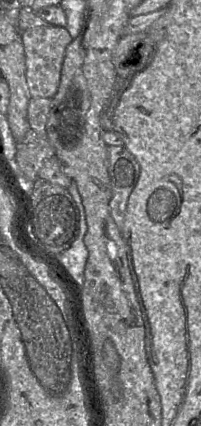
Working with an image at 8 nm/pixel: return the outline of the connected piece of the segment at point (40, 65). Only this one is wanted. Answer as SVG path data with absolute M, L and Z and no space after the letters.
M52 25L22 31L21 38L25 51L26 82L30 98L52 99L60 84L66 48L73 38L65 27Z

